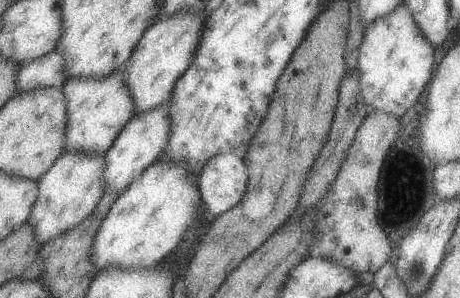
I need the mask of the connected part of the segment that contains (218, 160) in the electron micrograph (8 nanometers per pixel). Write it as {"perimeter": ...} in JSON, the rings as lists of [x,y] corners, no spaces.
{"perimeter":[[[233,153],[215,155],[203,165],[198,185],[210,218],[216,218],[240,203],[248,178],[248,164]]]}

